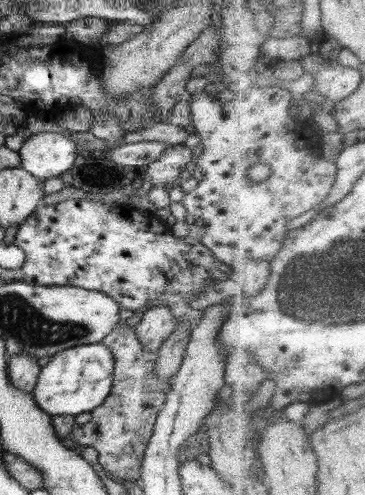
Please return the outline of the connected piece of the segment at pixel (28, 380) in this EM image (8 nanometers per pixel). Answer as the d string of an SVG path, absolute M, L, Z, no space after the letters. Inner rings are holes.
M12 354L8 362L7 375L12 386L31 394L41 371L38 359L27 354Z

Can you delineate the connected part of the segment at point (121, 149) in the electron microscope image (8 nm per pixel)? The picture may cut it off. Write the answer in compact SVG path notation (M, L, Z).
M143 140L142 142L133 142L114 147L112 148L112 153L107 156L108 159L116 164L140 167L158 160L167 147L167 144L163 142Z

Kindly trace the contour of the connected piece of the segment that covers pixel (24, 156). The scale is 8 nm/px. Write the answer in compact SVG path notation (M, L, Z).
M40 132L24 141L17 153L21 167L45 181L70 169L78 151L72 139L56 132Z

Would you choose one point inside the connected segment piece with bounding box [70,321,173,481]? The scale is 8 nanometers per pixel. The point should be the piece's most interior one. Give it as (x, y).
(119, 429)

